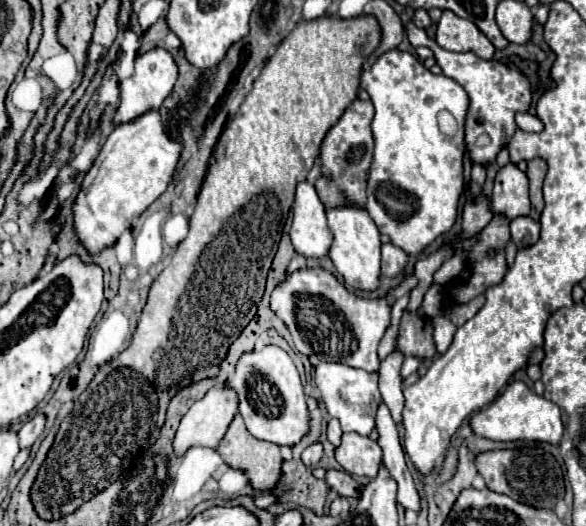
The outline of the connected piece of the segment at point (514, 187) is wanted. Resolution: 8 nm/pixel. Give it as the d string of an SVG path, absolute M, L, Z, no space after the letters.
M509 162L497 172L491 202L493 212L503 212L509 218L529 214L527 176L513 162Z

